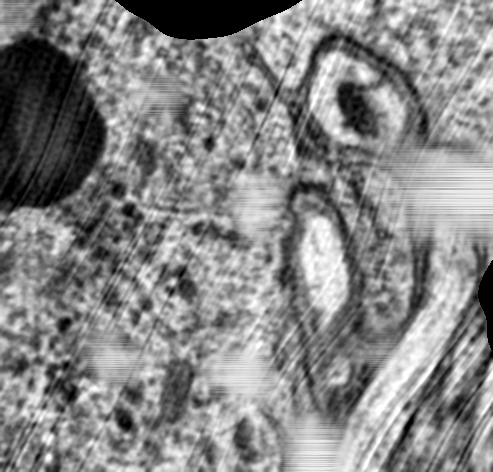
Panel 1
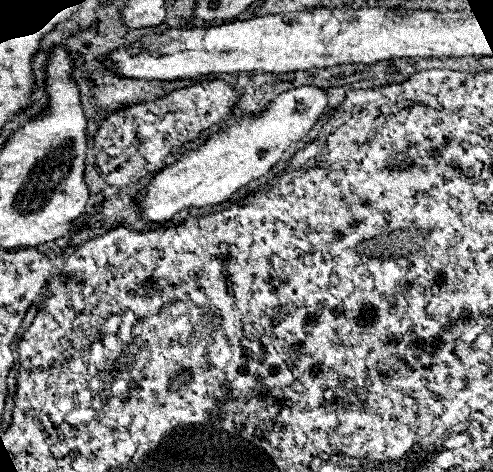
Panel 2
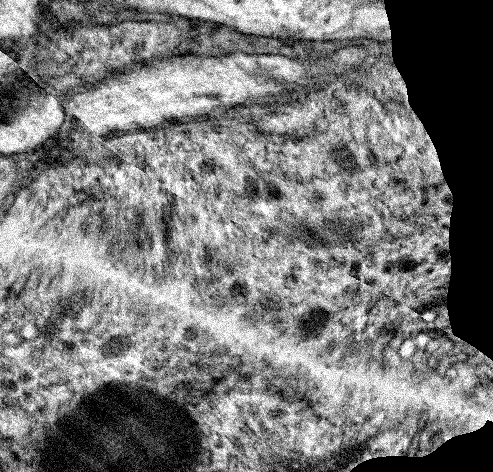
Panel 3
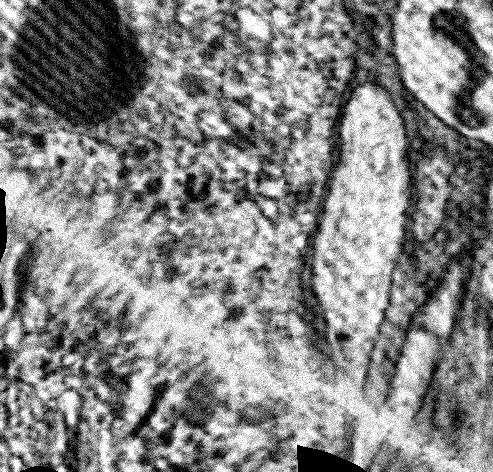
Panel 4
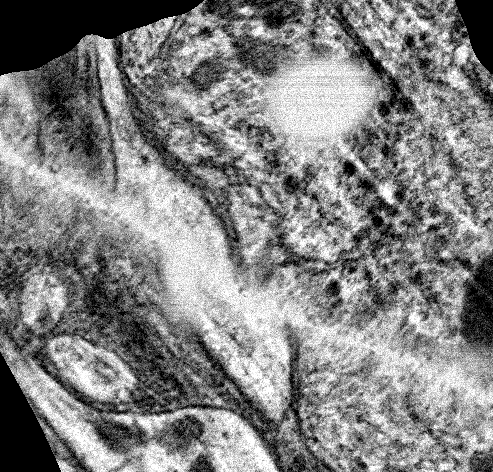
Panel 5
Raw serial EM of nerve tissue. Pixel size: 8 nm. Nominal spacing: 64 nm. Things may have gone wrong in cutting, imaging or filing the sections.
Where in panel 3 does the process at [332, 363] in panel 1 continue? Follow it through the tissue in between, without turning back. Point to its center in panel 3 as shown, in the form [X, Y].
[169, 89]

